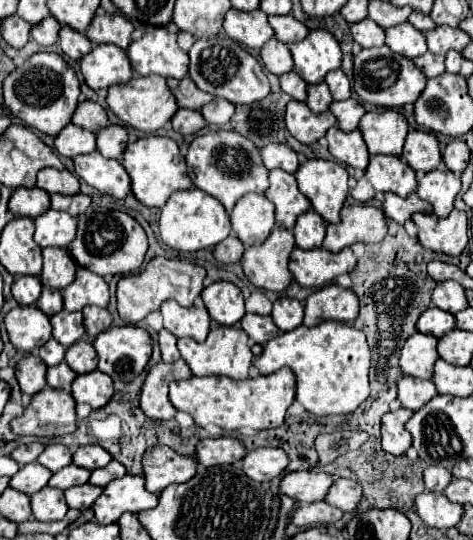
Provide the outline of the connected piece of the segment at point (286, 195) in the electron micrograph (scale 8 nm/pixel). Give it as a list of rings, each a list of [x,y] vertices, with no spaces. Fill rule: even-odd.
[[[273,169],[269,173],[269,189],[265,197],[275,205],[275,219],[285,227],[293,229],[295,219],[311,209],[309,199],[297,189],[297,181],[291,173],[283,169]]]

